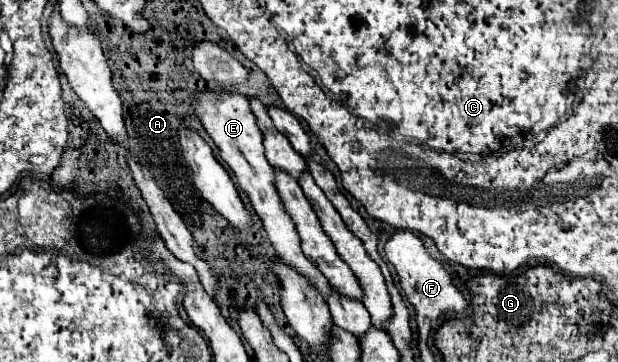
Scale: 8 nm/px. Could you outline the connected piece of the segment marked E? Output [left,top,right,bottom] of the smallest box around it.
[194,91,334,301]

